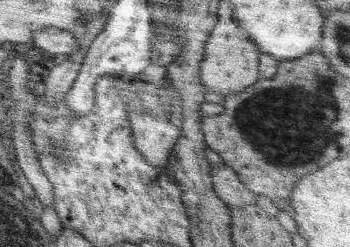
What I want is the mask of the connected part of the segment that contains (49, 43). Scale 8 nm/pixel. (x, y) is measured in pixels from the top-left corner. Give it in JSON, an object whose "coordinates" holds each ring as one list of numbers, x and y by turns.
{"coordinates":[[46,27,38,30,29,44,34,44,54,55,70,55,78,50,78,39,74,37,74,33,60,27]]}

